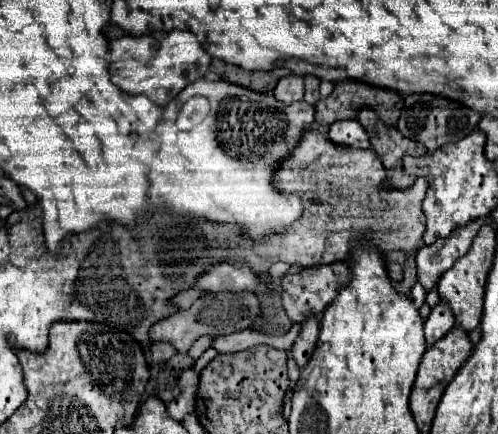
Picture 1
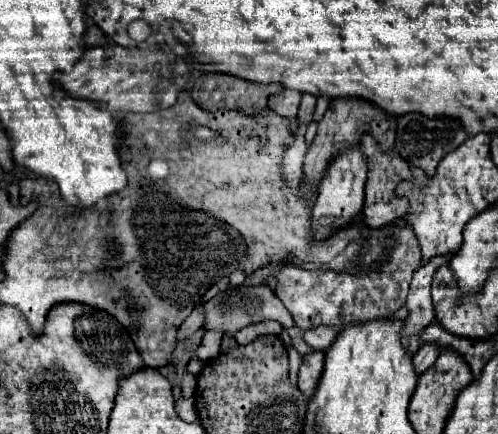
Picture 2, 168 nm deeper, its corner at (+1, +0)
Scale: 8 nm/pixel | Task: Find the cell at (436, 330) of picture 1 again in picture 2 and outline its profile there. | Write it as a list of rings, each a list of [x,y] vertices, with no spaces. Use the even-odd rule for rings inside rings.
[[[423,342],[417,350],[417,354],[413,356],[413,364],[415,364],[415,370],[417,374],[425,372],[429,366],[433,366],[433,362],[437,360],[439,356],[439,344],[437,342]]]

